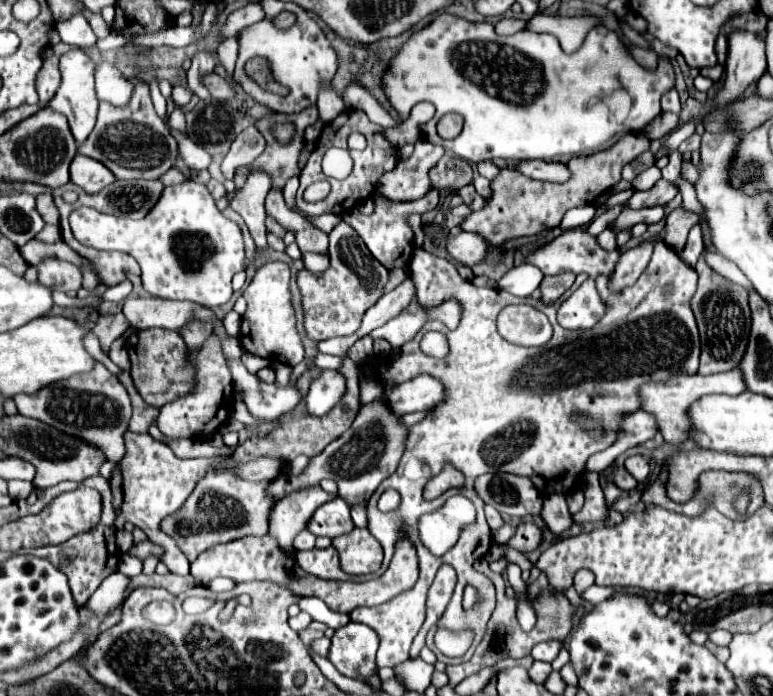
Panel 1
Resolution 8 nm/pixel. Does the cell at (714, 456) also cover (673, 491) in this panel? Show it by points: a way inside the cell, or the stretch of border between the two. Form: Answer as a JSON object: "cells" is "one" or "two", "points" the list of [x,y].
{"cells":"one","points":[[700,465],[683,495]]}

